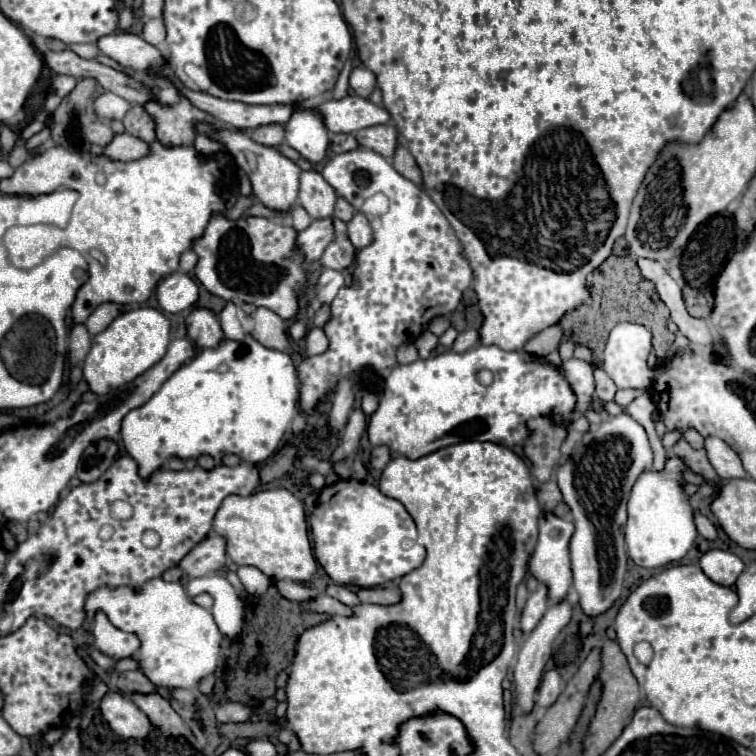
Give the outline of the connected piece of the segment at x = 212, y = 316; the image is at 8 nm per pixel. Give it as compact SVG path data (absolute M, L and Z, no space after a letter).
M206 307L190 311L190 315L186 317L186 329L188 337L198 347L216 347L216 343L220 343L220 339L224 337L218 315Z

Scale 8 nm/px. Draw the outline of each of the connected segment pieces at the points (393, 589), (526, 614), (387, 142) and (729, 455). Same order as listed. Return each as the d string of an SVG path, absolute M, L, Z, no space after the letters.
M392 583L388 587L376 587L376 589L360 589L358 597L362 603L378 603L378 605L396 605L400 603L402 595L398 587Z
M544 583L538 585L538 589L528 597L526 605L524 605L524 611L522 611L522 619L520 619L520 629L524 633L530 633L536 623L542 619L544 611L548 609L548 603L550 597L548 597L548 587Z
M392 125L366 127L366 129L356 131L354 137L362 147L368 147L380 153L382 157L394 157L396 147L398 147L398 131Z
M708 437L706 439L706 451L708 451L708 461L714 467L714 471L724 479L744 479L748 477L740 457L732 451L732 447L728 447L722 439L718 437Z

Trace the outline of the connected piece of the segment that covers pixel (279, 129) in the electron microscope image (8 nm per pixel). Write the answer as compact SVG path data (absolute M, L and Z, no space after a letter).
M270 123L270 125L260 125L256 127L250 137L256 141L256 143L262 143L262 145L270 145L270 147L280 147L282 141L284 141L284 127L278 125L278 123Z

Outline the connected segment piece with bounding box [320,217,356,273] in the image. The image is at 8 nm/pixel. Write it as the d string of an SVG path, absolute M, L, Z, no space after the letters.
M334 217L334 231L336 231L336 235L334 235L332 243L326 247L326 251L320 259L320 265L346 273L356 261L356 247L348 239L348 225L336 217Z

